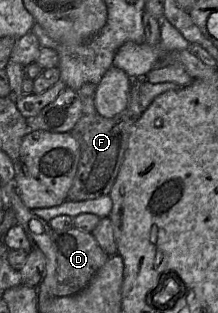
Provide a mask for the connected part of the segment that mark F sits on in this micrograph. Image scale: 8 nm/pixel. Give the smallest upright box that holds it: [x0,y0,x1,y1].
[67,81,145,201]

